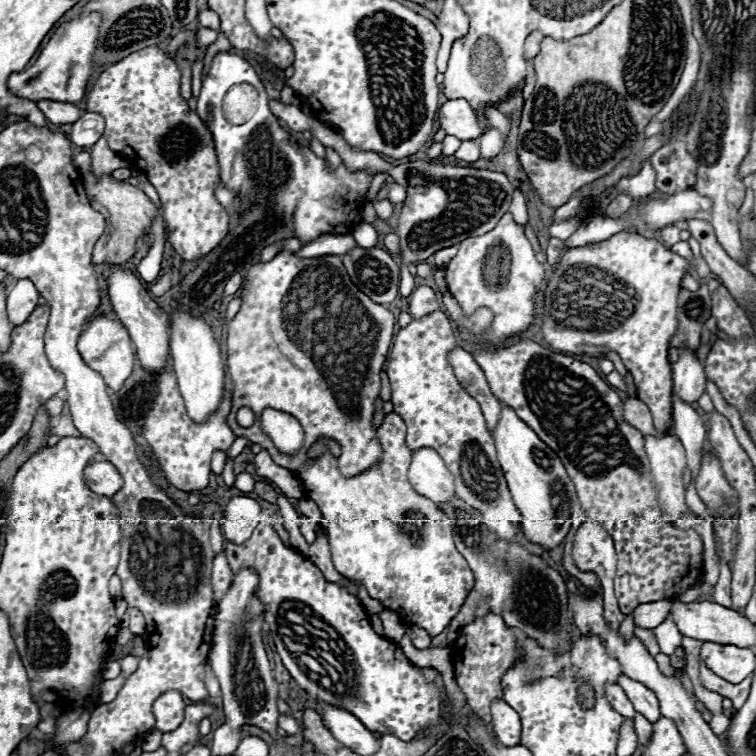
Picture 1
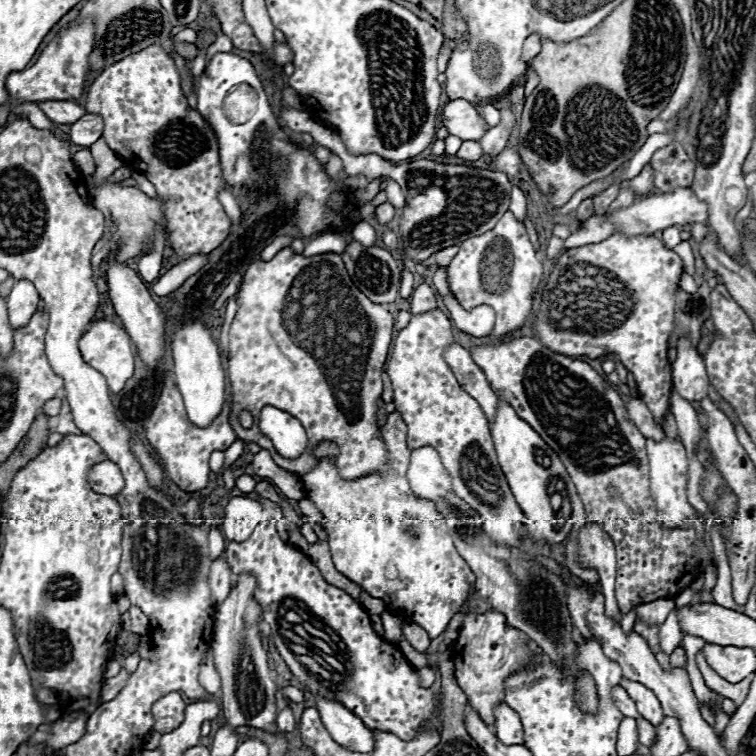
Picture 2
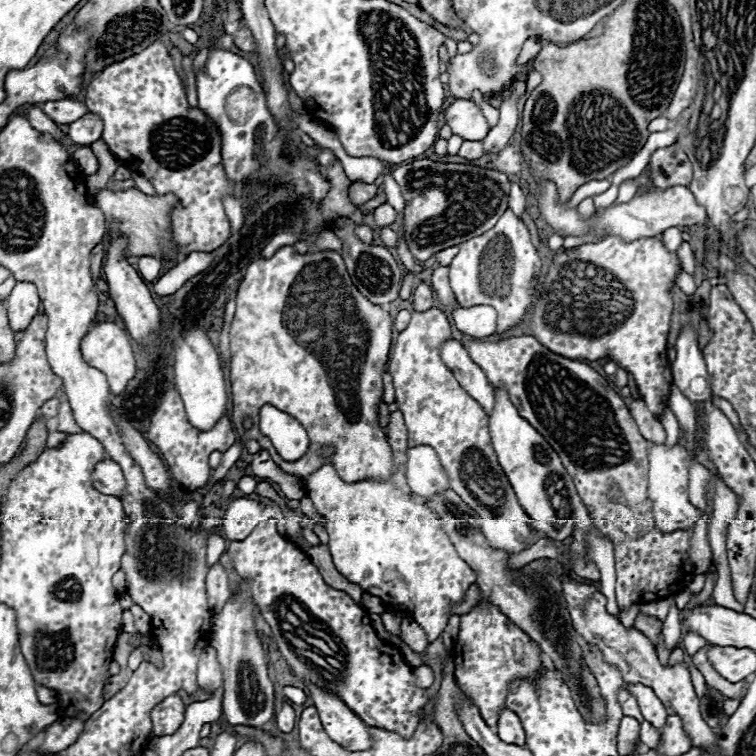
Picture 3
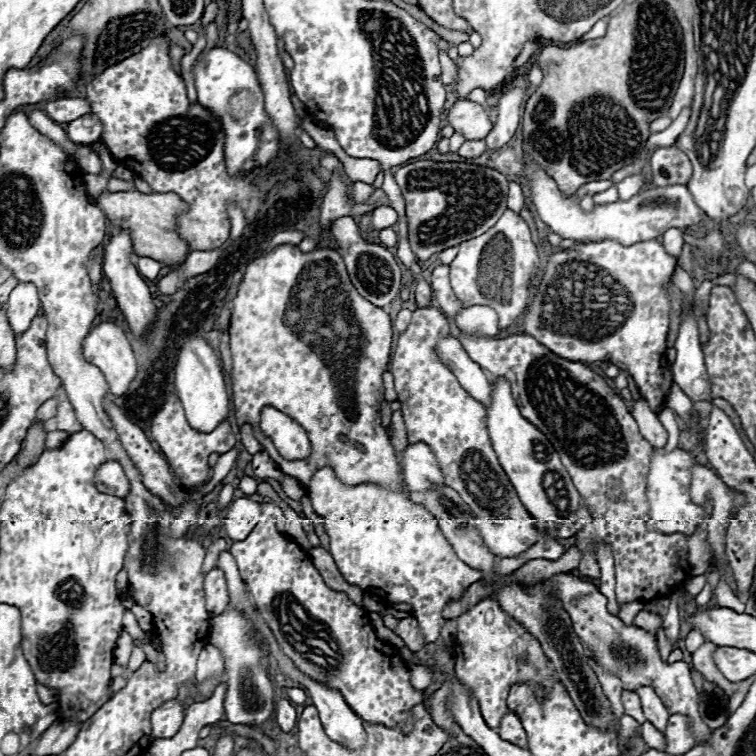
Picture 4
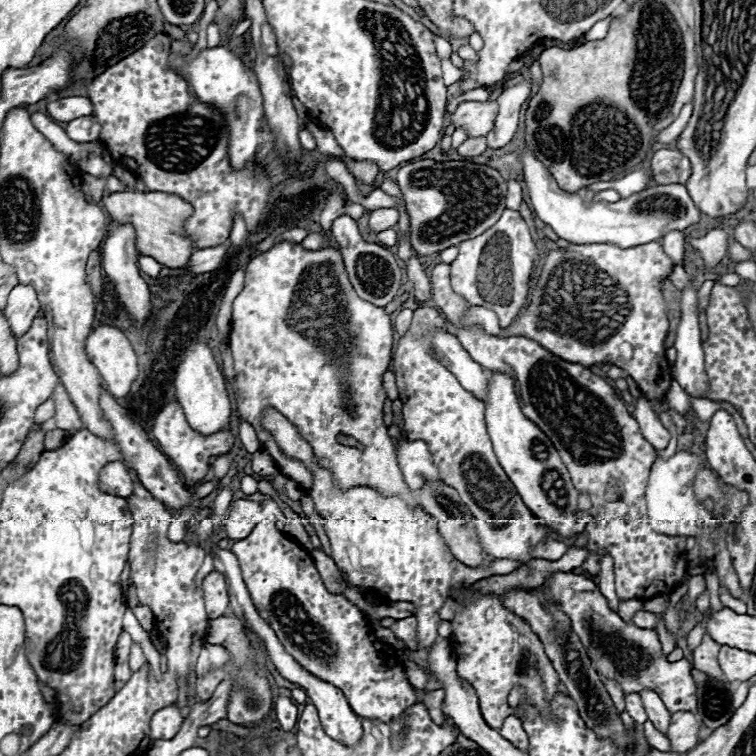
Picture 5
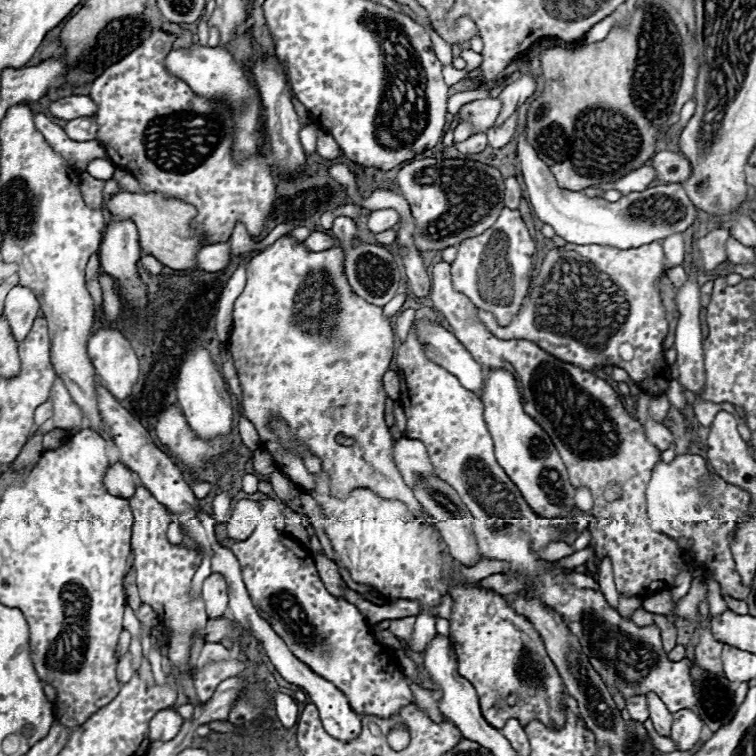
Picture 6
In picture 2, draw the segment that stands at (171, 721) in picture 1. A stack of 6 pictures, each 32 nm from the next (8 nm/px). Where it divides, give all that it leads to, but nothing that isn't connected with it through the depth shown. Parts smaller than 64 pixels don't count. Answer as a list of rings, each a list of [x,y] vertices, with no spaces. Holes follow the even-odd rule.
[[[172,692],[164,698],[160,698],[160,702],[156,702],[156,706],[152,706],[154,732],[158,732],[158,734],[174,732],[184,722],[184,708],[186,708],[186,704],[178,692]]]

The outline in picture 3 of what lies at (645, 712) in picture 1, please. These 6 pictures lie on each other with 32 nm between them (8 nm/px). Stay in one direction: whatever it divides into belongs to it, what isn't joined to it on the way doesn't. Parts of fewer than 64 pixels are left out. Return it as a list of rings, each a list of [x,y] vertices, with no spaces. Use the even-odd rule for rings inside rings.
[[[640,684],[630,686],[628,690],[638,698],[638,706],[640,706],[640,712],[644,714],[644,718],[646,718],[648,722],[652,722],[652,726],[662,728],[662,726],[666,724],[668,714],[666,714],[666,710],[664,710],[662,702],[658,700],[658,696],[654,694],[654,690],[648,688],[648,686],[640,686]]]

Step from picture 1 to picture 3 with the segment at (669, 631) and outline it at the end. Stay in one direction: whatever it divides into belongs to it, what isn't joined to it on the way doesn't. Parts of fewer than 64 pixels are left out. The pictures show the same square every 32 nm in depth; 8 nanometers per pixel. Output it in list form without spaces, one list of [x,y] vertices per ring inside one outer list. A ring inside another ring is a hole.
[[[676,604],[672,606],[672,614],[662,624],[662,634],[664,634],[664,644],[672,650],[680,642],[680,622],[676,620]]]

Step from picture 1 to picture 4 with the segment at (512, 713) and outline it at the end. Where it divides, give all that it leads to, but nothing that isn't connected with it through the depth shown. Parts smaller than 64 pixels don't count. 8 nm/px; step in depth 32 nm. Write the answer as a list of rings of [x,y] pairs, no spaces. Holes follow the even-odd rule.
[[[506,714],[506,716],[502,718],[502,724],[500,724],[500,728],[498,728],[498,734],[500,734],[504,740],[508,740],[508,742],[520,746],[520,748],[526,748],[526,746],[528,746],[526,732],[524,732],[524,728],[522,728],[522,724],[520,724],[520,718],[518,718],[516,714]]]

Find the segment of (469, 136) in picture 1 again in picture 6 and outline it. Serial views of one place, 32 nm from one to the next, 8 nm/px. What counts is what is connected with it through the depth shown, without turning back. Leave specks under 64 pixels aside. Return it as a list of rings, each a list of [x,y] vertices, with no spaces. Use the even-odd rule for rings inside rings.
[[[488,96],[484,100],[474,100],[474,102],[464,104],[456,116],[460,116],[460,122],[470,120],[478,134],[478,132],[486,132],[488,126],[492,126],[492,120],[498,118],[500,112],[502,112],[500,98]]]

